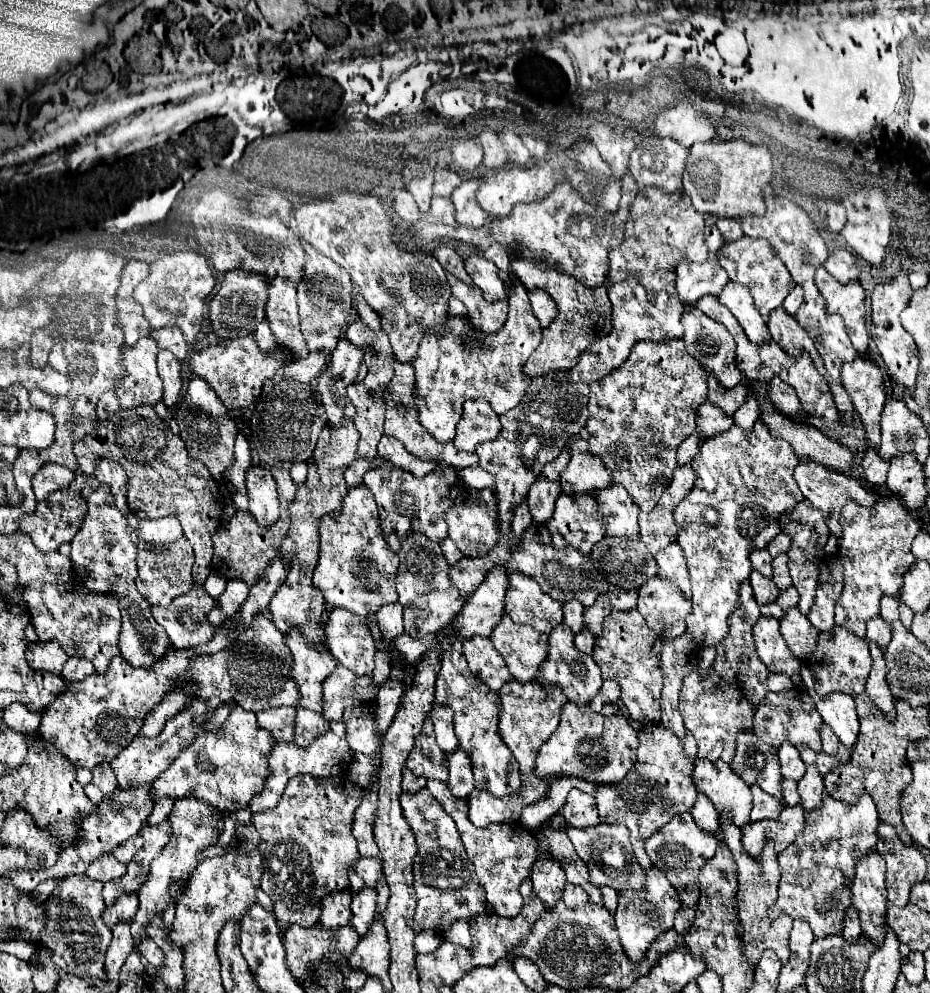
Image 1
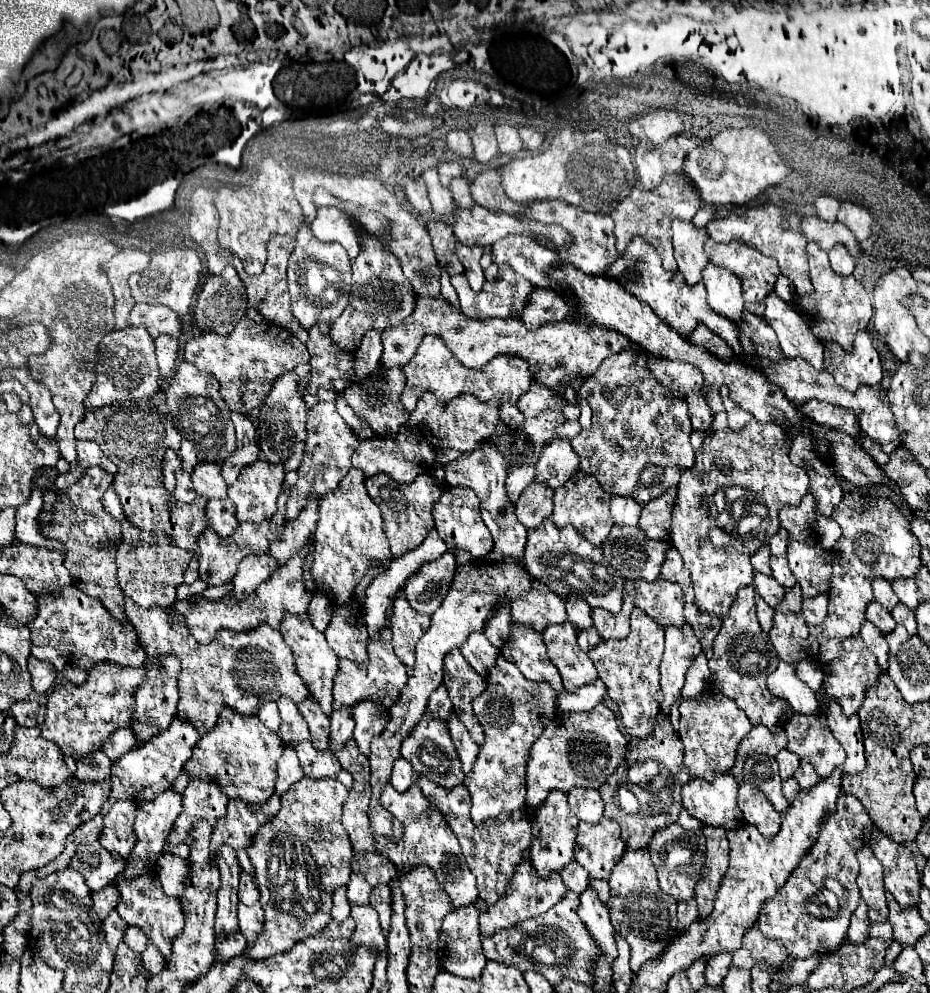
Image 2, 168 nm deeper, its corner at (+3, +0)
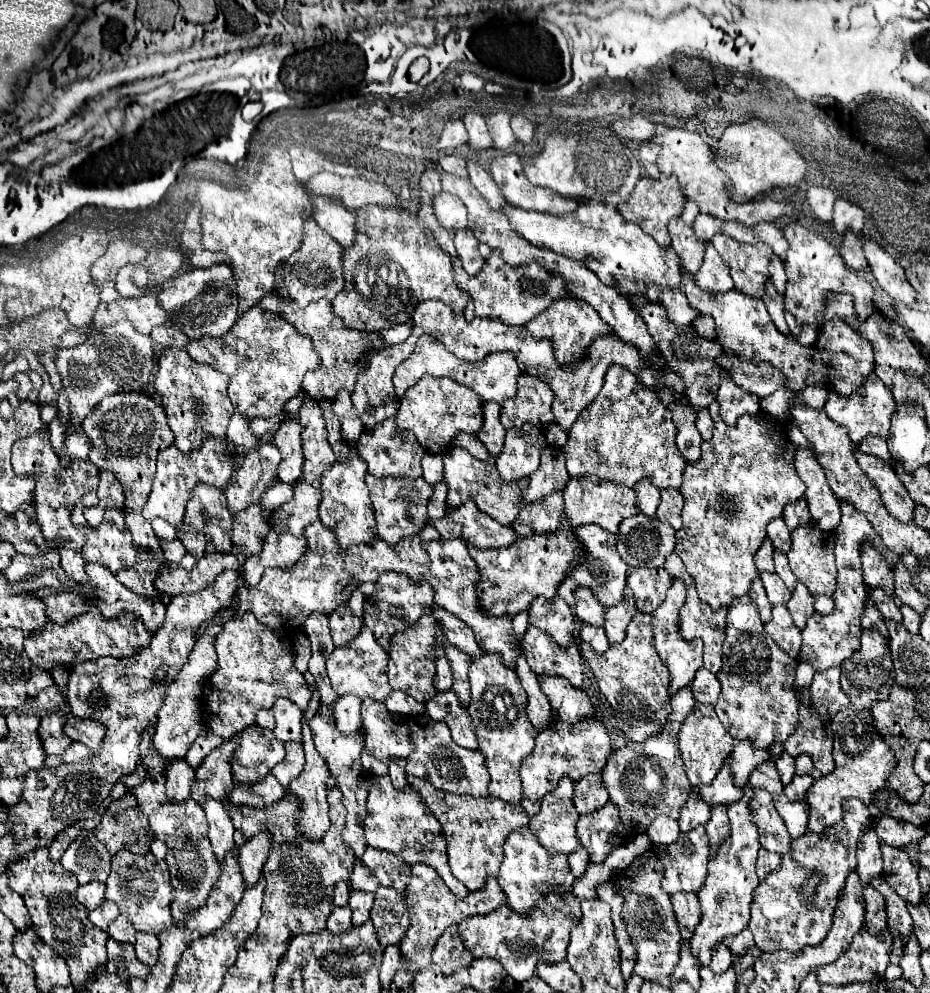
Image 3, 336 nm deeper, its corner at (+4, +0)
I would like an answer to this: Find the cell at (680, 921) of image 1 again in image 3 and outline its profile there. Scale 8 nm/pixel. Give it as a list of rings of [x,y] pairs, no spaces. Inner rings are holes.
[[[694,892],[688,894],[674,894],[672,896],[674,914],[678,920],[678,928],[684,940],[690,940],[694,934],[694,928],[700,924],[700,904]]]

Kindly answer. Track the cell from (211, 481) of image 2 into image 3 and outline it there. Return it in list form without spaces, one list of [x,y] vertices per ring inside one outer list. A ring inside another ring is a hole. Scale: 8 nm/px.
[[[208,438],[204,440],[200,450],[194,450],[192,454],[184,454],[176,446],[168,446],[164,452],[160,452],[158,458],[158,470],[154,478],[154,486],[150,492],[150,498],[146,502],[146,508],[142,510],[146,520],[152,518],[164,518],[170,524],[180,524],[182,522],[182,512],[186,508],[188,498],[192,498],[192,490],[196,484],[204,482],[210,486],[216,486],[218,490],[224,490],[228,486],[228,478],[232,474],[232,454],[228,452],[226,438]]]

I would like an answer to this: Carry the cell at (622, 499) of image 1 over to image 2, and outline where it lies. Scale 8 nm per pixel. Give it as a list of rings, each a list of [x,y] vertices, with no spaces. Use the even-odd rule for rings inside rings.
[[[613,496],[611,510],[613,510],[615,524],[637,526],[639,514],[641,514],[641,504],[635,502],[633,498],[627,498],[627,496]]]

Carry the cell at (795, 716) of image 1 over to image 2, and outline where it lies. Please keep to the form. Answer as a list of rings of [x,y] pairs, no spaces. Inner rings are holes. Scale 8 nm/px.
[[[755,726],[747,738],[743,738],[743,742],[737,748],[737,756],[735,756],[735,764],[729,770],[729,774],[737,780],[737,784],[741,786],[743,780],[743,764],[749,756],[753,754],[767,754],[767,756],[777,756],[779,750],[783,750],[787,746],[787,738],[785,738],[785,730],[781,728],[777,734],[771,734],[769,730],[765,730],[765,726]]]

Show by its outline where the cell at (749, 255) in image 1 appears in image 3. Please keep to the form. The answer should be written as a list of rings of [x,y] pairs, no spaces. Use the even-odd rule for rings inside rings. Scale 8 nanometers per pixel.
[[[716,234],[710,242],[718,254],[722,254],[722,260],[730,266],[734,288],[752,298],[762,298],[764,282],[770,278],[768,264],[774,256],[770,246],[764,242],[740,244],[726,234]]]

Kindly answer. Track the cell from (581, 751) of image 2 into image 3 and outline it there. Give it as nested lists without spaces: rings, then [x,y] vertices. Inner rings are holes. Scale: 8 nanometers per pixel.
[[[580,718],[580,722],[574,722],[568,726],[568,722],[550,722],[546,730],[542,730],[536,736],[536,748],[534,752],[524,758],[520,766],[520,780],[522,780],[522,808],[534,816],[540,810],[542,798],[556,788],[560,778],[568,776],[574,782],[580,778],[586,778],[588,774],[600,774],[612,754],[612,744],[610,744],[610,734],[606,726],[596,718]]]

